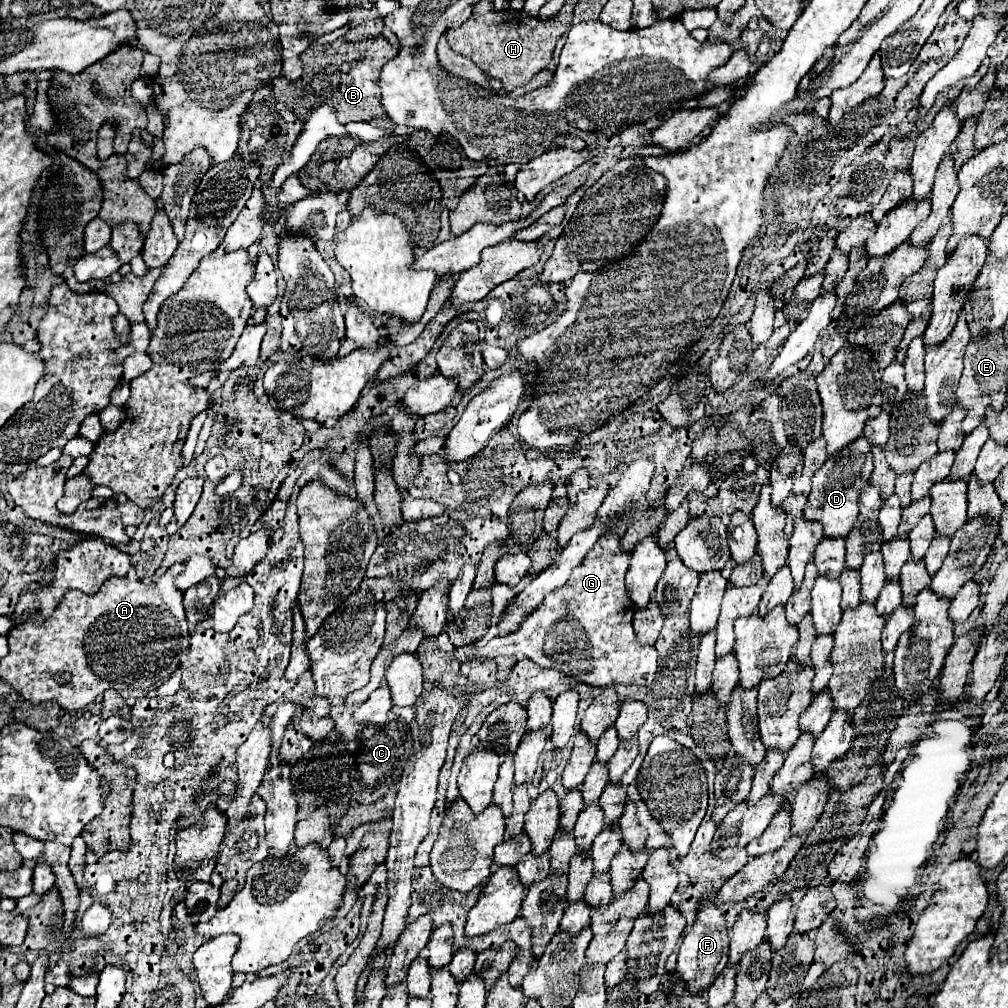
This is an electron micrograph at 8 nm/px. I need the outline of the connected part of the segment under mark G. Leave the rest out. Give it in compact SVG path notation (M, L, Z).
M603 534L585 560L571 572L571 578L557 590L549 592L541 606L527 616L515 634L493 638L487 646L463 646L451 654L465 662L469 658L527 656L541 668L555 668L579 682L591 686L637 684L649 686L659 670L655 646L637 642L631 620L635 604L625 588L625 572L629 568L629 552L623 550L617 534Z

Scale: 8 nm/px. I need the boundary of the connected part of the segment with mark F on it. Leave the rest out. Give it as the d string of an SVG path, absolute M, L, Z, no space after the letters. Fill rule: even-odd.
M705 900L699 904L699 914L695 918L693 928L683 938L675 972L689 984L689 992L705 992L713 984L717 974L727 966L727 956L729 956L729 932L725 916L721 910L717 910L717 906L711 900Z

